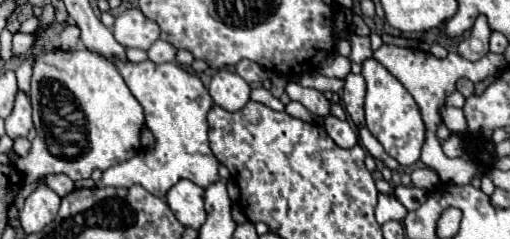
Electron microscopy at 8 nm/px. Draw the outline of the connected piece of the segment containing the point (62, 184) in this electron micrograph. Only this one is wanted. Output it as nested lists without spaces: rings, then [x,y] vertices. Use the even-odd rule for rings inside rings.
[[[59,174],[59,176],[47,176],[47,186],[53,192],[57,192],[59,196],[67,196],[75,188],[73,180],[69,176],[63,176],[63,174]]]

